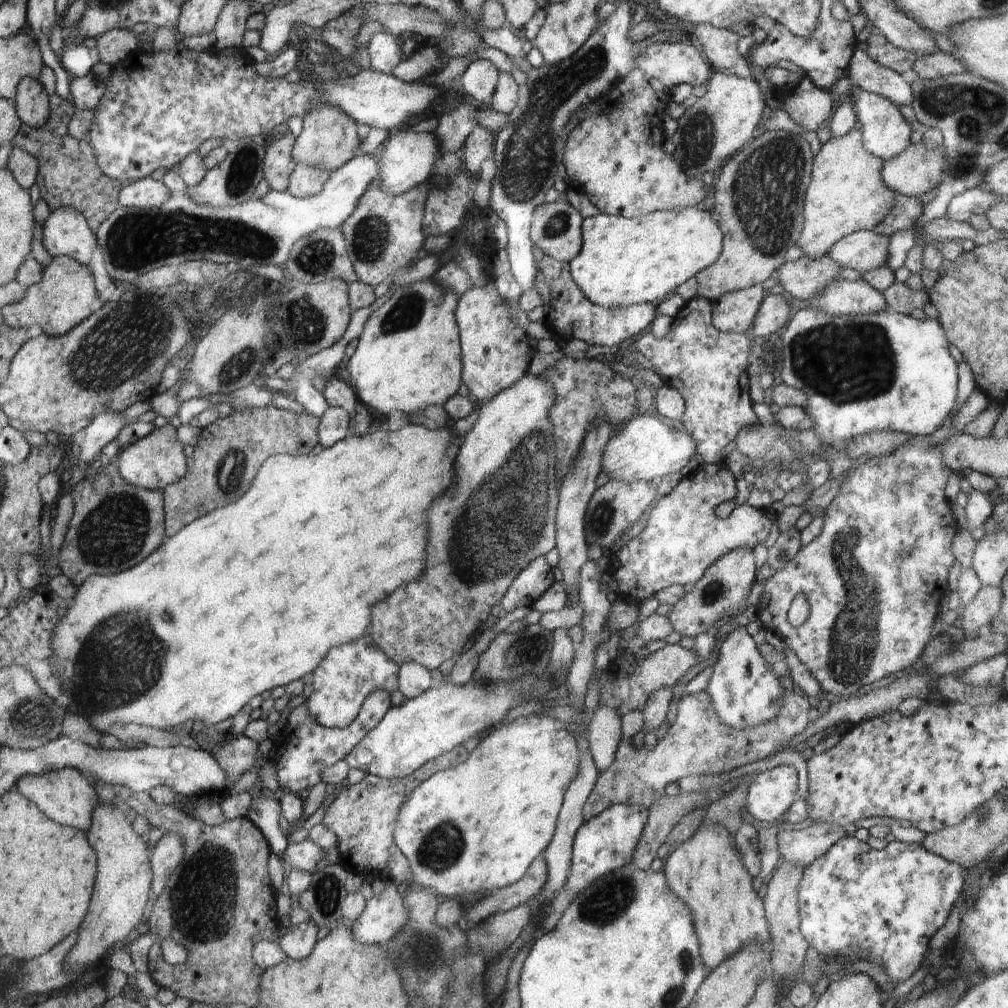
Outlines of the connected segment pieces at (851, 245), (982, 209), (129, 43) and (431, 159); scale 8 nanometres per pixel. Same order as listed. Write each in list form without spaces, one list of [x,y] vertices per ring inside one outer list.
[[[871,230],[857,231],[834,244],[829,256],[842,269],[851,268],[860,273],[881,268],[888,262],[890,237]]]
[[[980,184],[980,186],[954,196],[949,203],[945,218],[952,218],[956,222],[967,222],[972,216],[985,216],[988,210],[1005,198],[1004,195],[994,194],[984,184]]]
[[[114,29],[96,38],[96,59],[108,66],[125,60],[133,51],[139,49],[139,36],[133,29]]]
[[[410,129],[396,132],[394,136],[387,136],[388,140],[384,144],[384,152],[378,154],[380,160],[380,187],[390,196],[402,195],[410,191],[410,188],[420,186],[432,176],[432,170],[440,158],[440,148],[436,142],[435,134],[426,132],[412,132]]]

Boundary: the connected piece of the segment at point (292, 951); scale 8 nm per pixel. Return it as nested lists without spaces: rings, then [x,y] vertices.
[[[302,922],[296,926],[290,926],[287,932],[277,940],[282,952],[292,960],[304,960],[318,941],[318,930],[312,922]]]

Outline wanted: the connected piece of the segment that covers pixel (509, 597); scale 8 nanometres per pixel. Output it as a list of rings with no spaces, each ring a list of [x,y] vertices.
[[[542,556],[530,562],[506,590],[500,604],[503,613],[510,613],[521,607],[531,608],[534,600],[538,600],[552,584],[556,583],[552,570]]]

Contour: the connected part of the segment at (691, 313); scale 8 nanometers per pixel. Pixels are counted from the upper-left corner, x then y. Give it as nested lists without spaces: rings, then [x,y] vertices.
[[[696,296],[684,302],[678,316],[674,316],[671,328],[660,339],[649,330],[636,337],[634,345],[656,368],[655,372],[663,380],[664,385],[680,392],[685,404],[685,412],[679,425],[692,434],[696,442],[696,451],[703,463],[714,465],[723,462],[721,450],[736,436],[742,428],[756,428],[760,426],[758,416],[754,412],[750,399],[750,378],[747,366],[747,356],[751,352],[751,336],[749,334],[730,334],[720,332],[712,325],[713,302]]]

